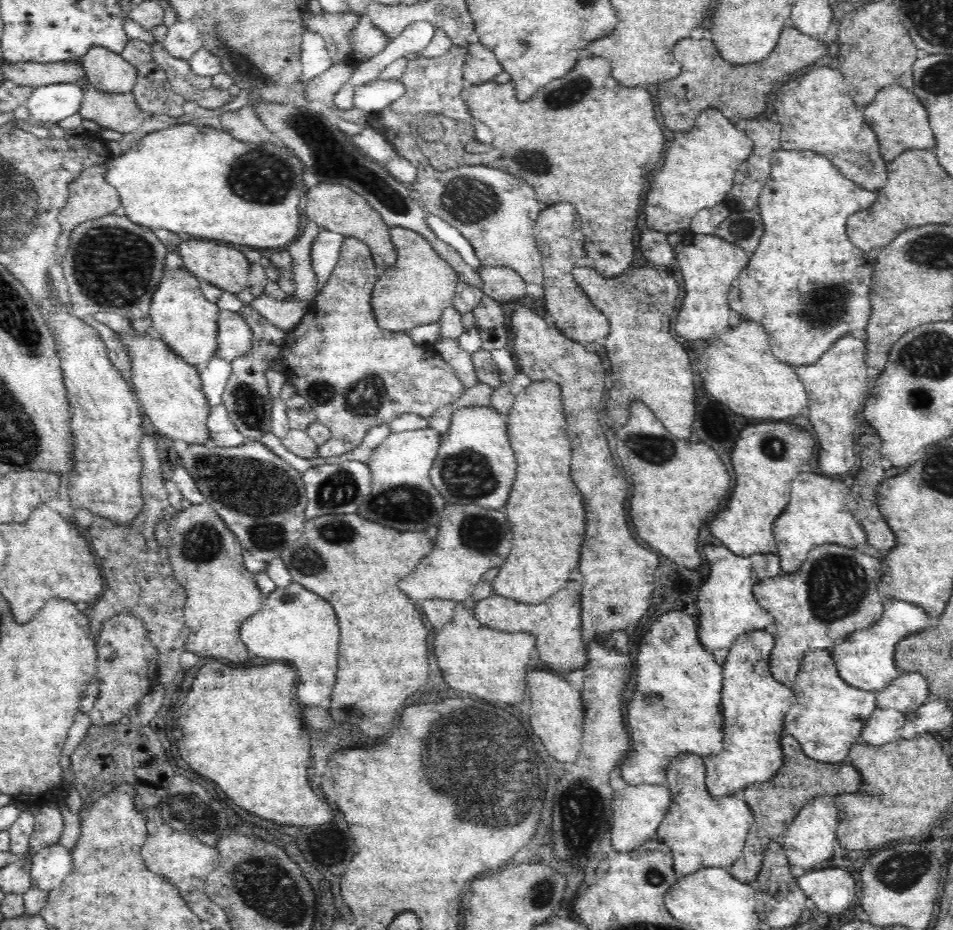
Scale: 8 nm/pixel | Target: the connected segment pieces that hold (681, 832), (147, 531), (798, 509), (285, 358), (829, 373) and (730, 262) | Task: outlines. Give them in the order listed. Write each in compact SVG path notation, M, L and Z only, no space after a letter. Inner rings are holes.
M684 754L676 756L670 762L667 770L666 786L672 795L672 804L664 820L657 828L655 838L668 844L673 854L673 863L677 876L690 875L698 872L701 868L724 868L727 869L741 858L741 854L747 840L750 827L754 824L755 816L751 808L745 802L742 795L714 797L707 789L705 783L706 766L703 758L696 754Z
M147 435L141 440L139 452L143 454L143 475L141 478L141 491L144 497L144 508L141 515L138 515L127 527L116 525L112 520L105 519L104 516L95 515L95 520L92 520L91 526L88 528L88 540L91 540L92 552L96 553L96 558L100 560L100 568L103 577L108 583L106 590L101 594L100 599L96 600L95 605L91 608L89 617L89 625L92 632L98 635L102 630L102 624L108 618L116 616L118 612L129 610L134 616L142 618L144 626L149 630L149 637L152 644L158 649L158 678L156 683L172 682L176 680L178 672L180 672L181 656L186 650L187 640L190 634L190 627L186 624L183 618L183 610L187 601L187 592L181 587L181 583L175 578L173 566L170 560L168 546L163 546L156 540L156 527L165 521L165 518L172 512L169 512L171 502L169 492L164 487L164 479L160 468L160 459L158 458L158 445L150 435Z
M804 471L802 474L798 473L792 482L790 504L775 520L773 526L781 569L786 573L798 570L815 546L839 544L859 551L867 546L867 534L849 511L845 489L846 485L842 481L817 473L806 474Z
M345 237L334 276L320 295L315 296L308 311L280 346L280 362L287 381L296 387L297 395L310 403L317 420L331 430L331 437L317 448L318 456L328 460L330 456L337 458L354 450L370 426L390 424L400 414L417 414L429 419L439 408L456 402L468 390L431 344L416 344L406 331L390 332L378 326L371 300L380 275L369 246L363 240Z
M852 334L841 336L836 340L826 352L816 361L816 364L800 366L796 368L798 378L804 382L804 388L810 398L810 410L808 410L809 421L812 422L814 432L818 436L820 449L818 462L820 470L824 474L842 474L850 471L858 461L857 444L856 444L856 414L858 408L864 405L864 392L868 388L868 374L866 373L867 364L865 363L865 343L860 338L855 338Z
M695 233L690 240L686 240L684 244L678 243L674 249L683 280L686 282L684 301L674 324L676 332L688 340L706 340L710 336L722 334L728 328L730 318L730 286L746 268L750 256L743 248L717 234Z

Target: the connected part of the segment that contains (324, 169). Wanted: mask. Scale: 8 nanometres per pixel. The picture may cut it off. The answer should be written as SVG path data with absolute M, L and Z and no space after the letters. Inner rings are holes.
M253 95L248 97L246 105L254 107L256 115L266 129L278 137L280 144L294 150L295 155L305 164L308 172L318 176L320 183L343 184L361 194L382 215L386 224L390 227L399 226L415 230L421 234L432 243L440 257L452 264L461 282L483 290L484 280L480 279L477 270L466 264L454 248L443 243L428 227L427 210L416 199L409 185L395 179L383 164L374 163L363 154L351 142L351 138L336 127L336 122L322 115L318 106L307 105L298 108L289 102L278 104L263 98L255 98Z

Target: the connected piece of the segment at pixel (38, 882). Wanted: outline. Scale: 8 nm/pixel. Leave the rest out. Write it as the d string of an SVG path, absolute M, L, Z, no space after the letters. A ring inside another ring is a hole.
M59 842L32 855L33 886L42 890L54 890L70 875L73 867L71 849Z

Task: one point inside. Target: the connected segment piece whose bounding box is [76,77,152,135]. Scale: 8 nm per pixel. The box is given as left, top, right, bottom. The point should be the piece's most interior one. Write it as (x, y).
(118, 111)

